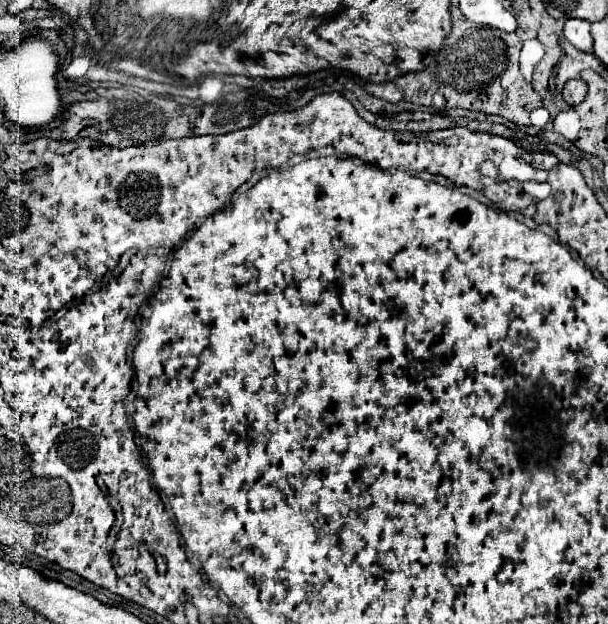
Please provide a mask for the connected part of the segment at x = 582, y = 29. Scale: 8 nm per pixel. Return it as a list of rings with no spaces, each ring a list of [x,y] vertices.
[[[566,20],[564,36],[578,50],[582,50],[582,52],[590,52],[592,50],[590,22],[586,22],[586,20]]]

